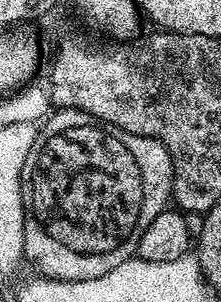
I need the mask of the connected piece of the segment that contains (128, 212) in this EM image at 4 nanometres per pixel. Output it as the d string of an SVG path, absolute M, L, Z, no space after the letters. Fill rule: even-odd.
M58 109L47 119L41 122L36 143L28 151L28 159L24 159L24 171L22 172L22 202L26 208L26 222L24 223L24 239L26 240L27 262L35 265L37 272L43 277L55 277L61 281L79 281L80 279L96 279L96 275L108 275L112 267L120 267L120 263L129 261L135 256L140 243L140 235L167 208L172 197L174 187L174 164L168 155L168 151L156 139L132 135L115 125L109 125L103 121L97 121L92 115L88 115L79 109Z

